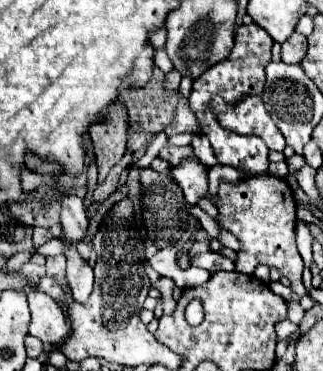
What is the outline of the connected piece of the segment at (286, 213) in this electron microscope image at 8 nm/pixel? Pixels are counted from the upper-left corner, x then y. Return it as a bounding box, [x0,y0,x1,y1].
[217,175,307,301]

